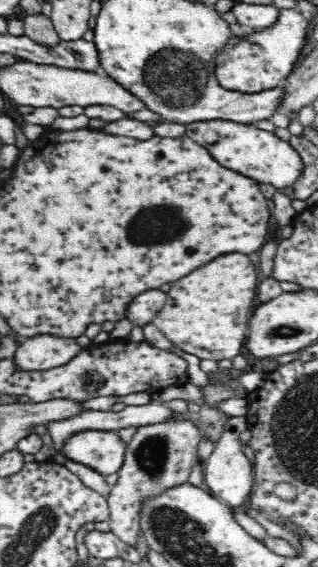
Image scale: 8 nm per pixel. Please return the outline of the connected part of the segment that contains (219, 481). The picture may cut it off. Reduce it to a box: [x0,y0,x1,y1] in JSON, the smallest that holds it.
[203,417,253,510]

